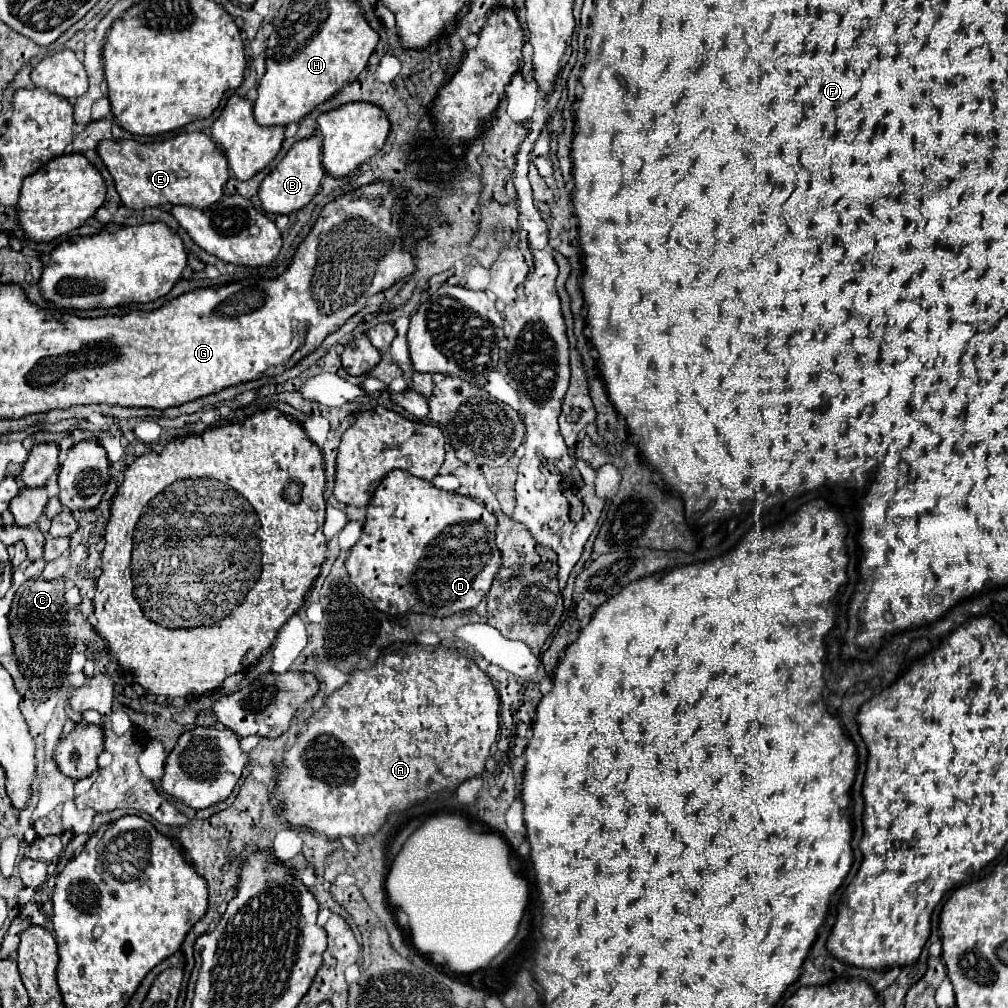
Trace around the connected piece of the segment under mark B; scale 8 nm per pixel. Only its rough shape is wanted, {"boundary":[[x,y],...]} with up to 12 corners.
{"boundary":[[322,136],[298,140],[262,180],[268,214],[304,208],[324,178]]}

